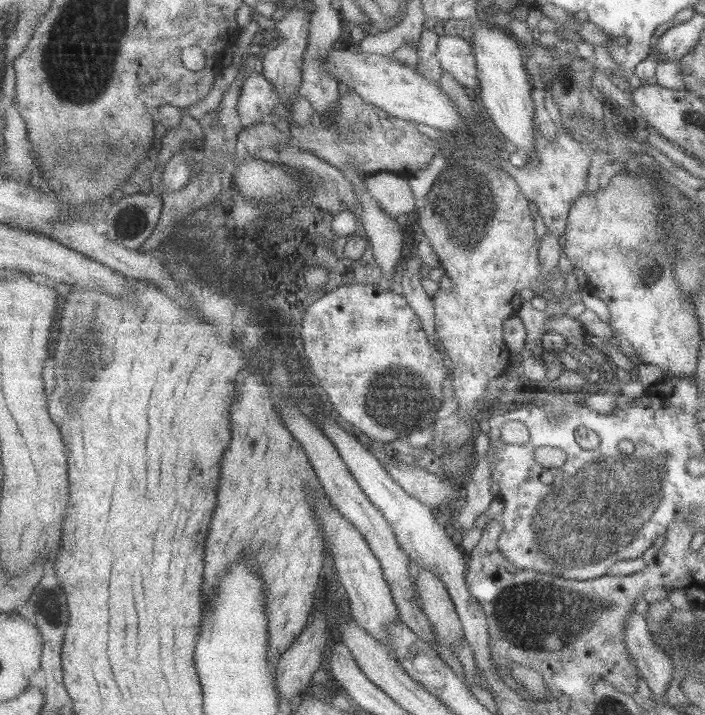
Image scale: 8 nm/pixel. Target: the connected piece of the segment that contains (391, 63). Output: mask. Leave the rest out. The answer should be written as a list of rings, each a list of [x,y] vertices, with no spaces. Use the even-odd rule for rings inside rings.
[[[331,50],[326,56],[329,73],[344,88],[352,88],[365,102],[370,102],[393,117],[418,124],[426,124],[439,131],[453,132],[456,126],[465,124],[453,103],[443,91],[415,69],[401,65],[392,56],[360,51]]]

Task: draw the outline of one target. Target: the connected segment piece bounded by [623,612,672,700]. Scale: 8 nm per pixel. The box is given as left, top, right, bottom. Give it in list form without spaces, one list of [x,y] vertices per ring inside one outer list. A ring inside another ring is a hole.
[[[631,612],[623,626],[626,651],[635,661],[644,681],[651,690],[651,698],[659,698],[671,680],[672,664],[650,637],[647,624],[641,615]]]

